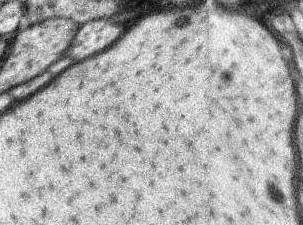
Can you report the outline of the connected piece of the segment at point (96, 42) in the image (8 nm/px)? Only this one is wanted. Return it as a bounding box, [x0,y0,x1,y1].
[64,18,124,62]

